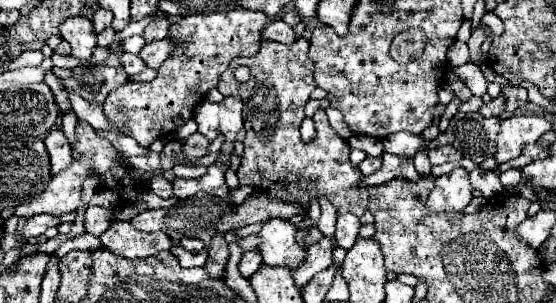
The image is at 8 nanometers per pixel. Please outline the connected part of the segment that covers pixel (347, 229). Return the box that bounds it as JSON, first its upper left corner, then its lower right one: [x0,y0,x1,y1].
[336,214,360,250]

